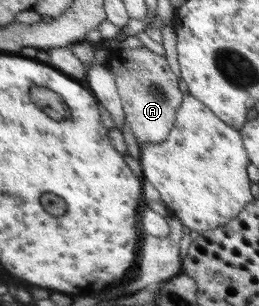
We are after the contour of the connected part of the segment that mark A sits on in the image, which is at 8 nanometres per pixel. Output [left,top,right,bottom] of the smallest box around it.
[106,47,182,144]

